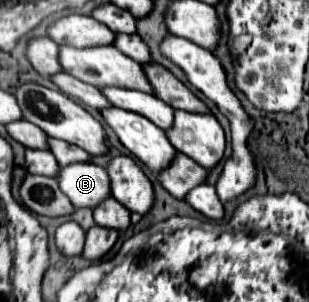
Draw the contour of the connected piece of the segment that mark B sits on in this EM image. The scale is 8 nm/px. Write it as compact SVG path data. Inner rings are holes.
M75 162L63 166L55 178L61 192L65 192L75 208L95 208L111 194L105 168L91 162Z

